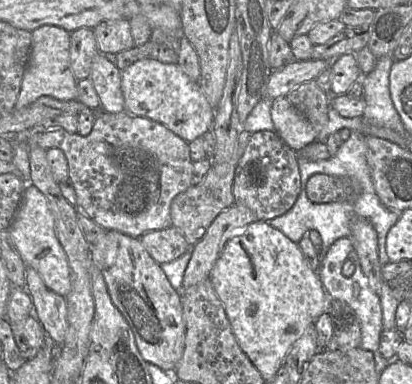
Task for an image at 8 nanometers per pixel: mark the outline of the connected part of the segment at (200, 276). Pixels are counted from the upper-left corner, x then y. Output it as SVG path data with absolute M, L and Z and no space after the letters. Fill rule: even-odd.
M233 205L220 213L211 223L204 237L191 246L191 258L179 292L209 278L226 243L254 221L256 221L254 213L244 206Z

